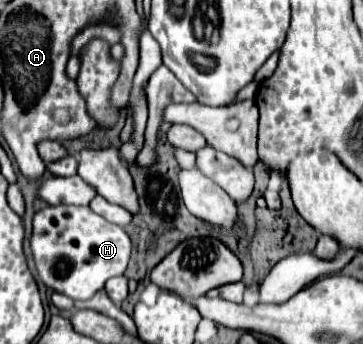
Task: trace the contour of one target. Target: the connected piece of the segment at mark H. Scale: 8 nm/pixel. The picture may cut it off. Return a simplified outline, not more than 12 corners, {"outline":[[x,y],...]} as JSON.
{"outline":[[89,206],[35,212],[43,284],[87,300],[121,276],[131,240]]}

